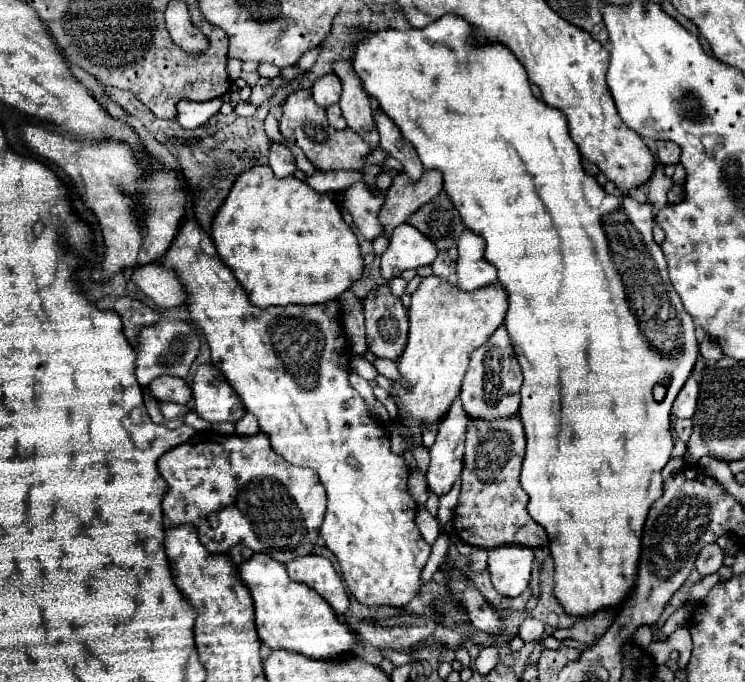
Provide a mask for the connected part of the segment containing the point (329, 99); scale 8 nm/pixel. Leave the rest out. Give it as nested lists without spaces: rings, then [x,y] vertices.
[[[324,74],[322,78],[318,78],[312,86],[312,96],[314,102],[318,106],[328,108],[330,104],[336,104],[340,100],[340,92],[342,92],[342,84],[340,78],[336,78],[336,74]]]

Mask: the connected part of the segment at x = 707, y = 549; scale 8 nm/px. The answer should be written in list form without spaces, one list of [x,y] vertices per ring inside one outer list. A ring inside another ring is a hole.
[[[708,544],[700,550],[698,558],[696,558],[696,570],[698,574],[702,576],[708,576],[708,574],[714,574],[718,572],[718,568],[722,566],[724,562],[724,552],[718,544]]]

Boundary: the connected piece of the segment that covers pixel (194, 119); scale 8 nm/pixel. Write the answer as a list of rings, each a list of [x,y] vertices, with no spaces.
[[[214,98],[208,102],[184,100],[178,104],[178,122],[182,128],[198,128],[206,124],[214,114],[218,114],[220,106],[222,106],[222,98]]]

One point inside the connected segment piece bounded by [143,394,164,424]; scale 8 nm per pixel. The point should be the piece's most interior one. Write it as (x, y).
(151, 403)

